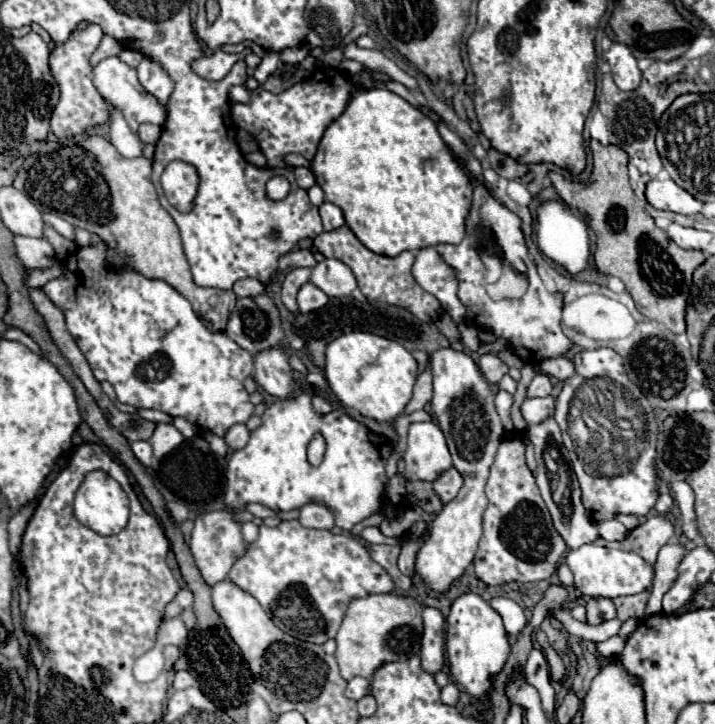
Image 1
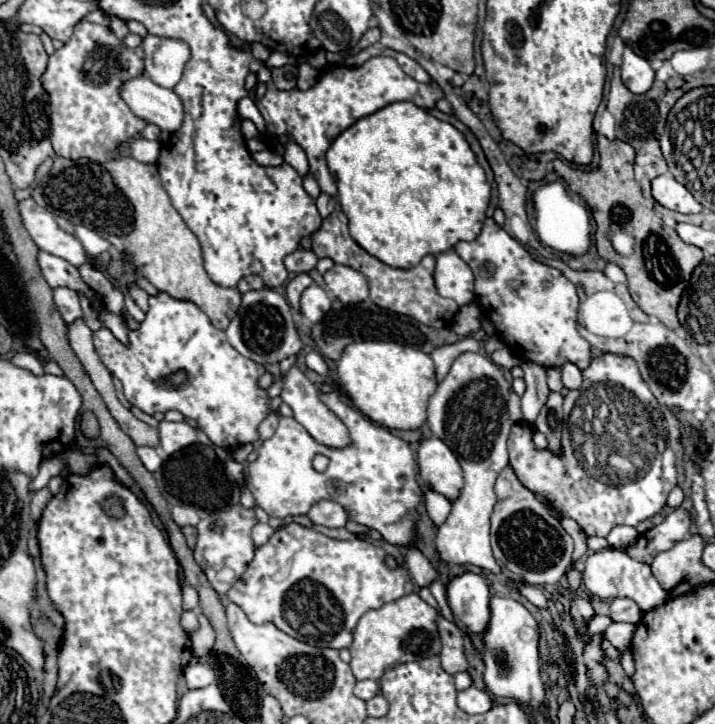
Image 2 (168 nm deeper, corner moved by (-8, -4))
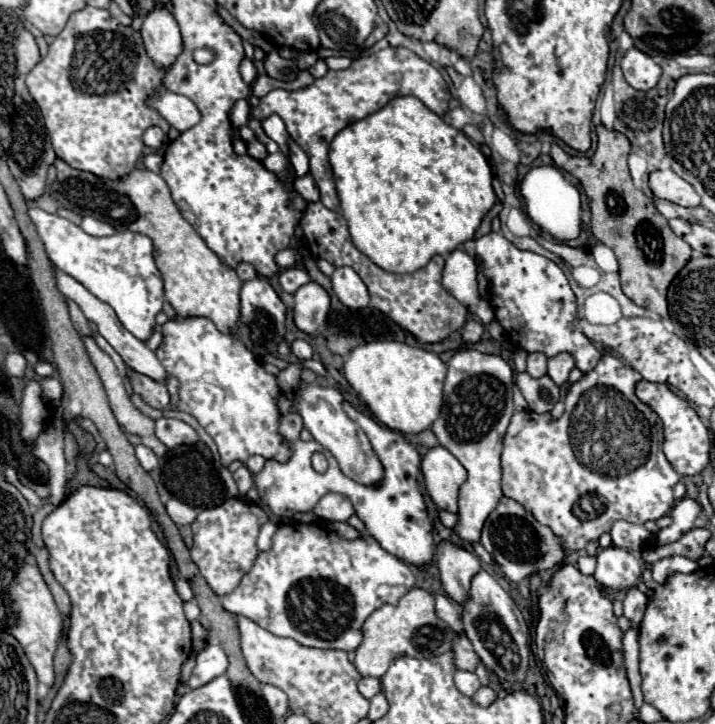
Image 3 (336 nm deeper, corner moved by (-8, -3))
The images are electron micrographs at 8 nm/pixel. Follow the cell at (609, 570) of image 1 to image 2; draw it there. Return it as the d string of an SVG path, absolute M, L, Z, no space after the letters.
M605 548L605 550L599 550L591 556L587 556L585 570L583 570L583 580L585 580L585 586L595 596L599 596L603 600L613 600L613 598L627 596L627 598L635 600L643 612L663 604L669 598L669 594L655 580L655 576L651 574L651 568L647 564L637 562L637 560L629 558L623 550L615 550L615 548Z

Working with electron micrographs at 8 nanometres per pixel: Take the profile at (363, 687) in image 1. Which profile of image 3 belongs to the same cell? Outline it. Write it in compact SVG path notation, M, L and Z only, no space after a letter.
M365 677L359 681L359 693L365 697L365 699L371 699L373 695L377 695L381 691L381 681L379 679L373 679L373 677Z

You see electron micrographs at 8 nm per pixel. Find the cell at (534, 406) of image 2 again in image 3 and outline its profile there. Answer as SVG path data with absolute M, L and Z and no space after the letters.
M541 353L527 355L527 373L535 379L547 375L547 357L541 355Z

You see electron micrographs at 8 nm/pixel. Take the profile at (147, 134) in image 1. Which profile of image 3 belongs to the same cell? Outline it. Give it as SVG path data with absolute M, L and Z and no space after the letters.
M149 127L145 133L143 133L143 141L145 141L145 145L147 147L151 147L151 149L159 149L161 145L163 145L163 137L165 137L165 133L161 131L161 127Z

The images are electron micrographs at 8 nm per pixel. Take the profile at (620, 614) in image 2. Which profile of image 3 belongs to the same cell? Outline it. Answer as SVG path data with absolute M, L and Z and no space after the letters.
M631 587L625 593L625 599L623 599L623 615L631 621L631 627L633 629L639 629L639 623L641 623L641 619L645 615L647 601L649 601L649 597L645 593L641 593L637 587Z

